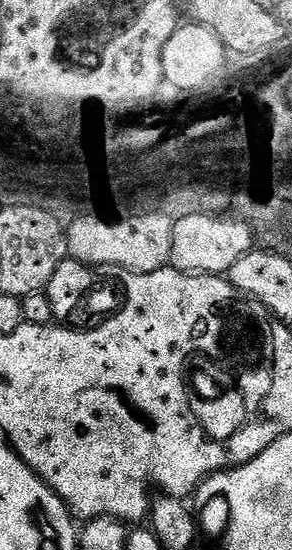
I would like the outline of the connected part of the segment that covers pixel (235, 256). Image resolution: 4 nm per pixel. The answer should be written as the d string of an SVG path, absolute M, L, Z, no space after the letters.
M192 214L174 220L170 264L182 272L226 274L233 264L240 262L240 258L244 258L244 254L248 254L255 247L255 244L255 233L251 232L249 224L241 218Z

